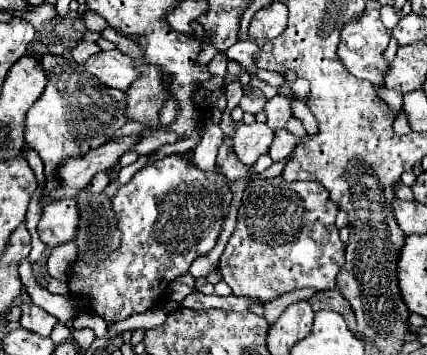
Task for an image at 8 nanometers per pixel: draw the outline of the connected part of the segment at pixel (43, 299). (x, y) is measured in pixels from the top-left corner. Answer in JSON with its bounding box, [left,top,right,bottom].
[20,260,76,326]

